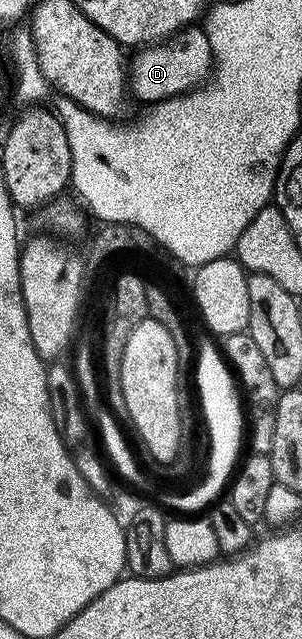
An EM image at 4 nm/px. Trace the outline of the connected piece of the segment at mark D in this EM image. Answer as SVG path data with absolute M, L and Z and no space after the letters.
M201 26L183 28L168 42L150 44L134 52L137 53L131 56L127 88L132 97L134 94L137 99L146 100L144 103L149 106L200 88L209 79L215 63L211 42Z

